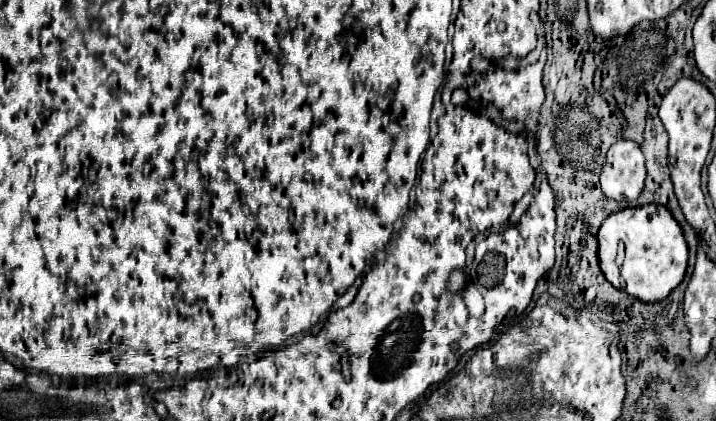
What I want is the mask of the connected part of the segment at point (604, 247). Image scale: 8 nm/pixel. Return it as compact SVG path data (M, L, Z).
M638 206L612 214L598 232L600 266L606 280L640 302L662 302L684 278L688 244L680 224L664 206Z

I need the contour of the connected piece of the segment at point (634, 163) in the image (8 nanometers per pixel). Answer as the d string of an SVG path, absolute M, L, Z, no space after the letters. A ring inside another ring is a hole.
M632 140L612 144L600 172L602 192L612 200L634 202L644 190L644 180L646 168L640 146Z

